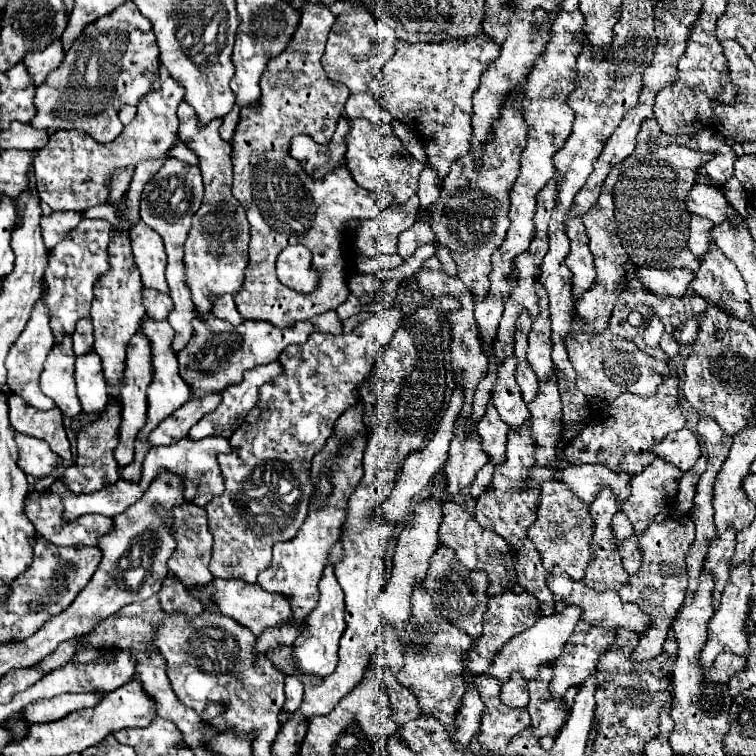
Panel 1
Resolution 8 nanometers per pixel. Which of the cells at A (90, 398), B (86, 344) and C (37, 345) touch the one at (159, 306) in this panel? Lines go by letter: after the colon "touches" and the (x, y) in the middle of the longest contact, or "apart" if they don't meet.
A: apart
B: apart
C: apart

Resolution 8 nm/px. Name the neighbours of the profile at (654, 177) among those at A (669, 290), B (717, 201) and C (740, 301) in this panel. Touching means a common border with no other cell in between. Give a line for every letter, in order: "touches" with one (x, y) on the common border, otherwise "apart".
A: touches (666, 268)
B: touches (685, 197)
C: touches (698, 265)

